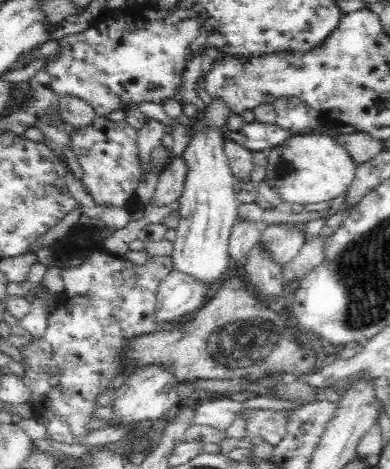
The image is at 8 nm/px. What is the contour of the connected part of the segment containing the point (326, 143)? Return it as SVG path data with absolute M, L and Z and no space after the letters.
M294 134L284 143L263 150L267 158L265 177L268 184L280 194L286 203L320 203L342 195L354 179L357 163L352 160L334 137L328 135Z

